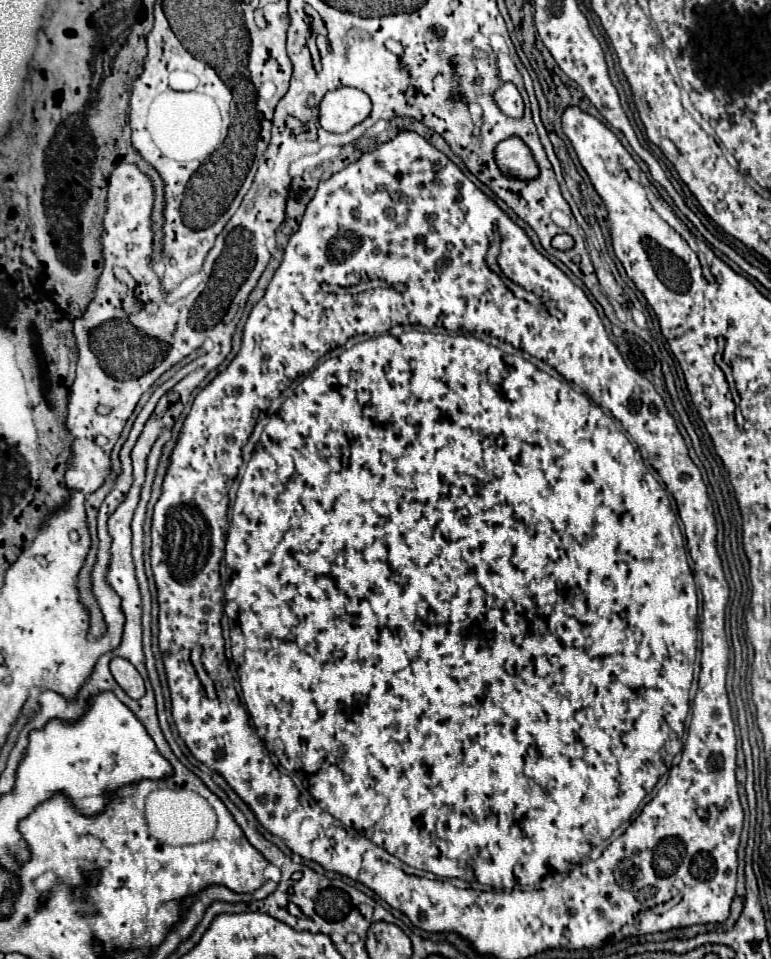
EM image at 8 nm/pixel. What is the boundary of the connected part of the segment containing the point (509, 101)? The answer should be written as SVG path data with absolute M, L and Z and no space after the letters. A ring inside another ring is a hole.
M503 82L499 86L499 90L495 92L495 102L505 116L511 116L511 118L521 118L523 116L523 110L525 110L523 98L511 82Z

